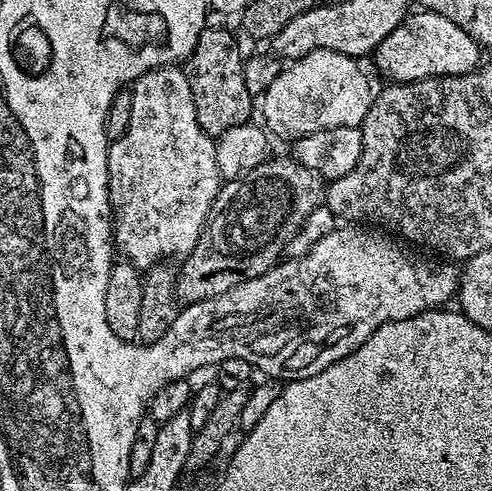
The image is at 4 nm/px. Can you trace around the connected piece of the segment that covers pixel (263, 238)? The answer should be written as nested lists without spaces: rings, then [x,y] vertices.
[[[293,156],[287,158],[268,157],[267,161],[257,164],[248,174],[240,178],[224,181],[219,194],[209,208],[209,216],[201,228],[201,236],[193,248],[182,259],[183,267],[178,267],[175,275],[175,296],[180,303],[190,304],[221,296],[229,288],[237,288],[245,280],[253,280],[279,265],[284,257],[289,240],[301,228],[301,224],[325,198],[325,182],[320,175],[314,174],[305,164]]]

